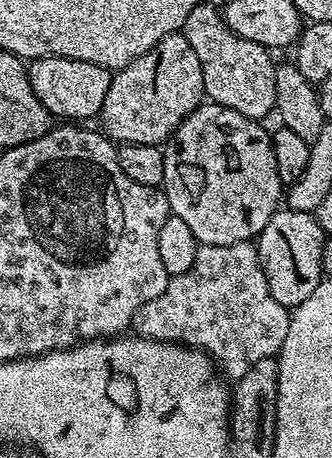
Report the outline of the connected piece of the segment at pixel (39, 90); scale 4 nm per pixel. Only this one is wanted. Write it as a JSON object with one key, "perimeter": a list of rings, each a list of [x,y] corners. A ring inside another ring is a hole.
{"perimeter":[[[45,56],[29,61],[28,71],[32,90],[36,98],[40,98],[42,105],[50,111],[51,117],[61,118],[66,122],[90,122],[93,116],[95,119],[101,113],[104,97],[108,95],[111,69],[72,58]]]}

